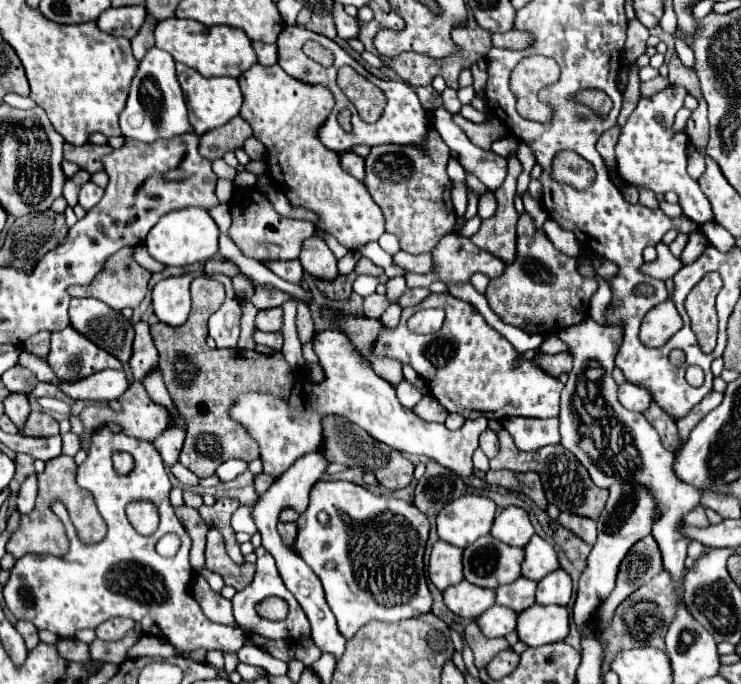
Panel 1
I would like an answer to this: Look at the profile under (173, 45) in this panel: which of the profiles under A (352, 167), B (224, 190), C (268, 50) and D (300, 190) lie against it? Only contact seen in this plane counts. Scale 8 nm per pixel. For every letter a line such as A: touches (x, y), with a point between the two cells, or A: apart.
A: apart
B: apart
C: touches (254, 51)
D: touches (246, 69)

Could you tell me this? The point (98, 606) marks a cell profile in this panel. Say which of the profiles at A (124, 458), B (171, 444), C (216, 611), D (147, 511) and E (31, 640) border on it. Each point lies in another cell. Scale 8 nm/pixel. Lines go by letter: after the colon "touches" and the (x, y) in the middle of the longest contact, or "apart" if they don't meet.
A: touches (113, 466)
B: touches (160, 456)
C: touches (203, 612)
D: touches (133, 525)
E: touches (31, 623)

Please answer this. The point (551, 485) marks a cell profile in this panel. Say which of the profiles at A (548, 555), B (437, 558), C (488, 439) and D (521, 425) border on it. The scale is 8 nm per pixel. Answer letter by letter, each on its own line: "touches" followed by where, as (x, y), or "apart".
A: apart
B: apart
C: touches (498, 448)
D: touches (524, 449)

